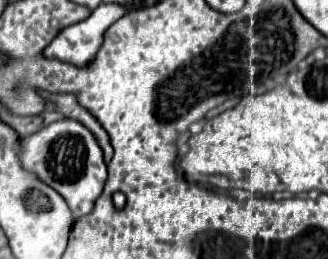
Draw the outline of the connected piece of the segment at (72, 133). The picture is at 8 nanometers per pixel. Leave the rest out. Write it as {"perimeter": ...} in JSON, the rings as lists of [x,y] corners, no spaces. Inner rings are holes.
{"perimeter":[[[61,119],[43,127],[35,135],[23,137],[21,145],[23,167],[35,171],[47,185],[51,185],[67,201],[75,219],[89,215],[107,181],[103,149],[99,147],[95,135],[75,119]]]}

